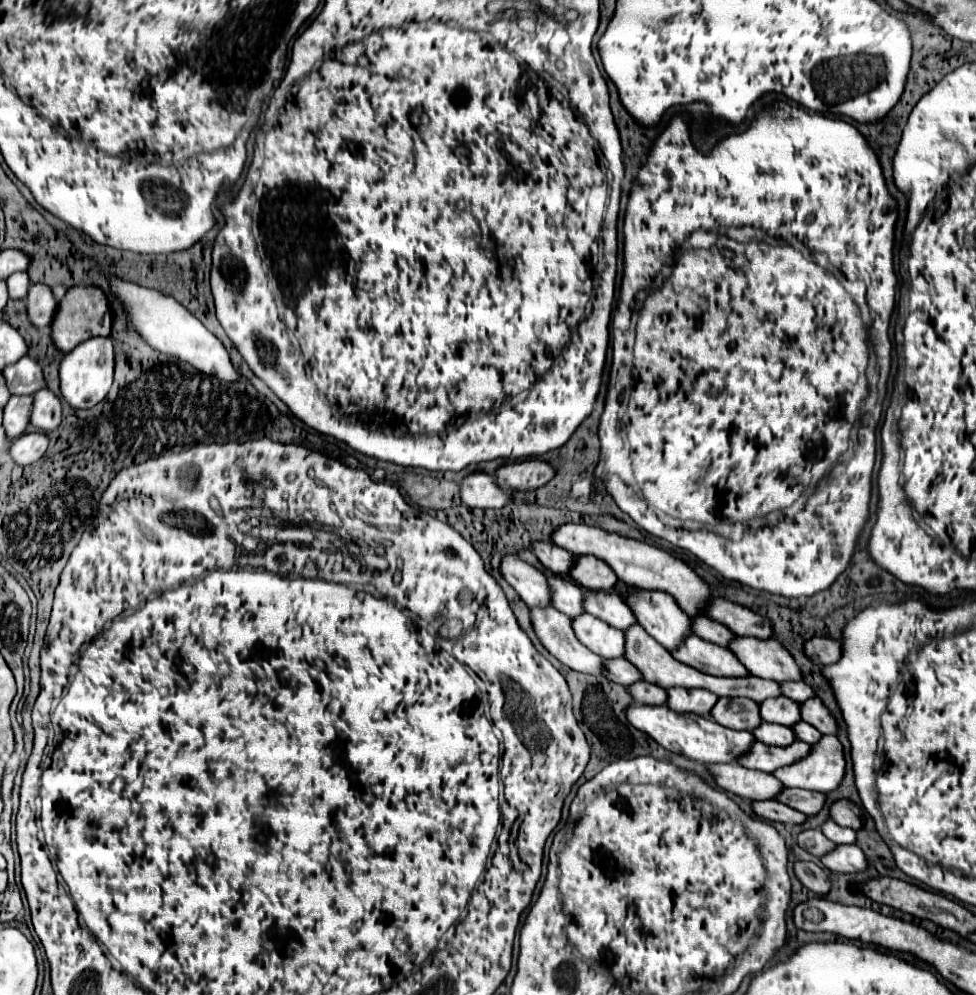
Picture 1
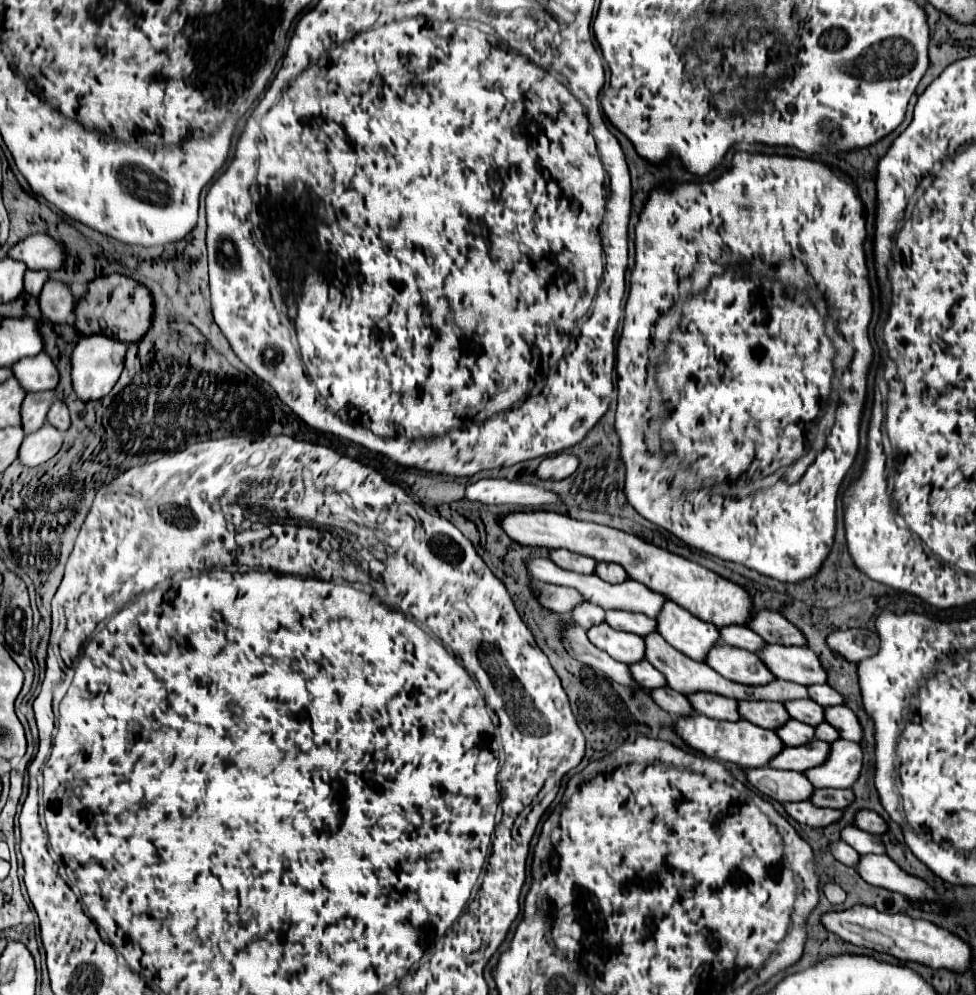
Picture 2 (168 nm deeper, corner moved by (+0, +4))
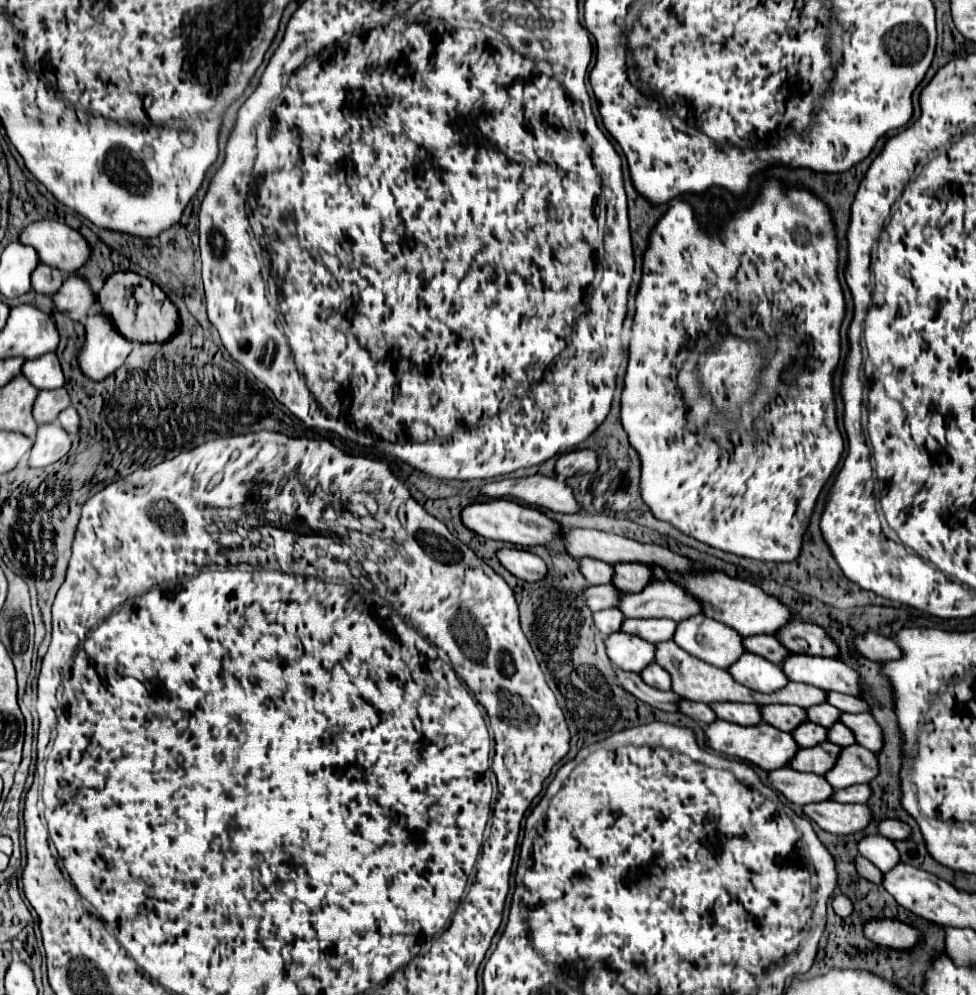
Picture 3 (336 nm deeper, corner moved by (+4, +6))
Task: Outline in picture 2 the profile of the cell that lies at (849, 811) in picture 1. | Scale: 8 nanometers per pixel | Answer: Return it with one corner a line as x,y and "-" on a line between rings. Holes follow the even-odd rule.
862,809
862,811
856,813
856,817
854,817
854,825
856,825
858,829
868,831
868,833
874,833
874,835
880,835
880,833
886,831
886,823
884,823
884,819
882,819
878,813
868,811
868,809

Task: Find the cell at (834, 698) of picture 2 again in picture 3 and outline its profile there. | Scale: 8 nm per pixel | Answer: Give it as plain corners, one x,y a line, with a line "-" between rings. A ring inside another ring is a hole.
836,691
828,693
828,701
830,701
830,705
838,707
844,713
866,713
866,711
870,711
870,705
866,705
866,701
862,701
860,697
852,697
852,695
836,693

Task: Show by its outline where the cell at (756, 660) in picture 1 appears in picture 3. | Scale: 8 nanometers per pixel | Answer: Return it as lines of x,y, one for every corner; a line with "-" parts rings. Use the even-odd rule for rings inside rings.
794,653
786,657
786,661
782,663
782,669
790,681
808,683
824,691
848,693
854,697
862,695
860,675
838,659

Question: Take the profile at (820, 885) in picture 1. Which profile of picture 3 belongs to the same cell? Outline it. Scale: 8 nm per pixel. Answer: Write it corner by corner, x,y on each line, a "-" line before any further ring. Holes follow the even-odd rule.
838,895
832,899
832,907
834,907
834,913
840,915
840,917
848,917
852,913
852,903
848,897
844,895

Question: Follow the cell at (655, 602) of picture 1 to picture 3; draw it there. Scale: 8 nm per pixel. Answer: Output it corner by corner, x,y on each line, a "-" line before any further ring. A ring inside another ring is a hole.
704,615
680,621
674,641
690,655
722,669
728,669
740,659
740,655
746,653
742,635
738,635
732,627

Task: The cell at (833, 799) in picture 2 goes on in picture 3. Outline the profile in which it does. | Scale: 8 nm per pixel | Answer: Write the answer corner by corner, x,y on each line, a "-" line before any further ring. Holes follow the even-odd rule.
864,783
864,785
852,785
846,789
838,789
832,799
838,803
866,803
870,797
872,797
872,789
868,783

